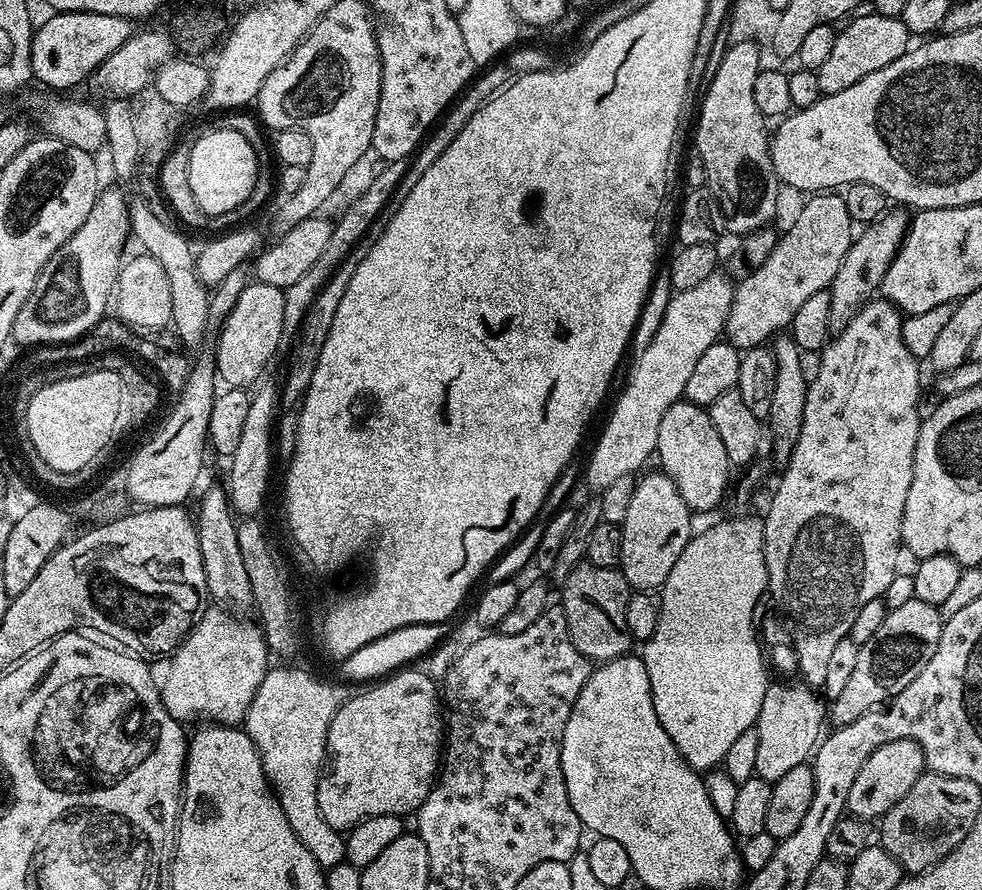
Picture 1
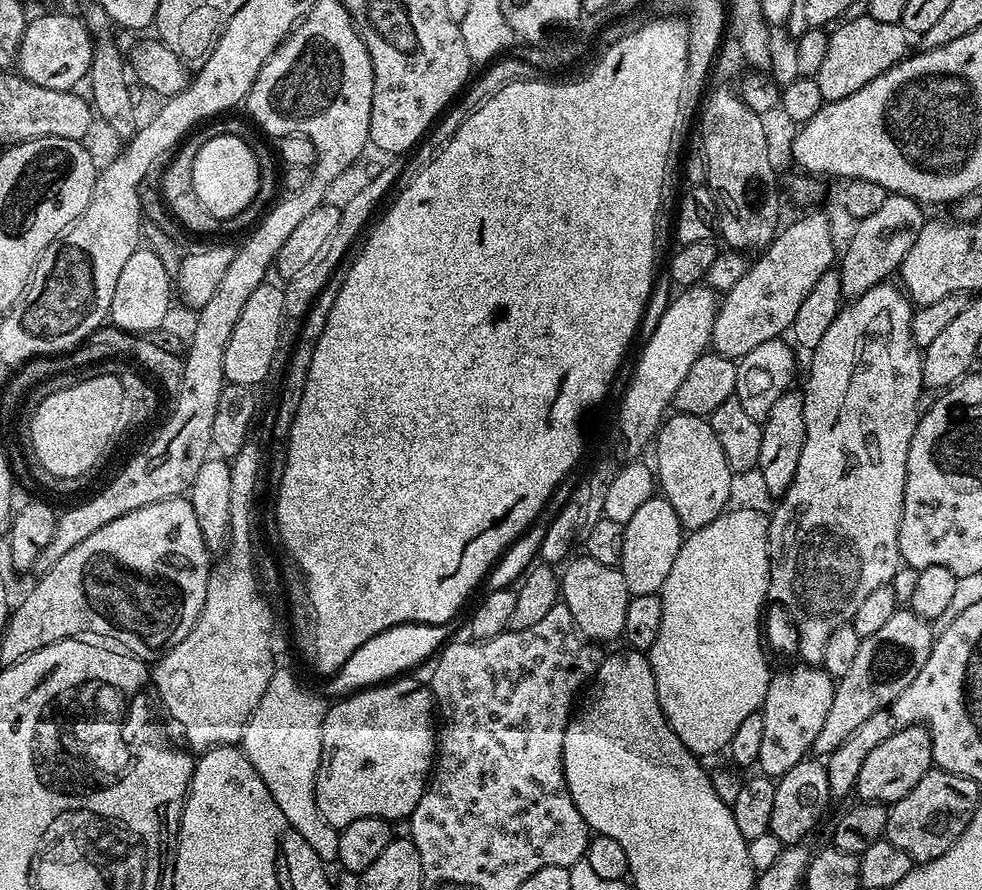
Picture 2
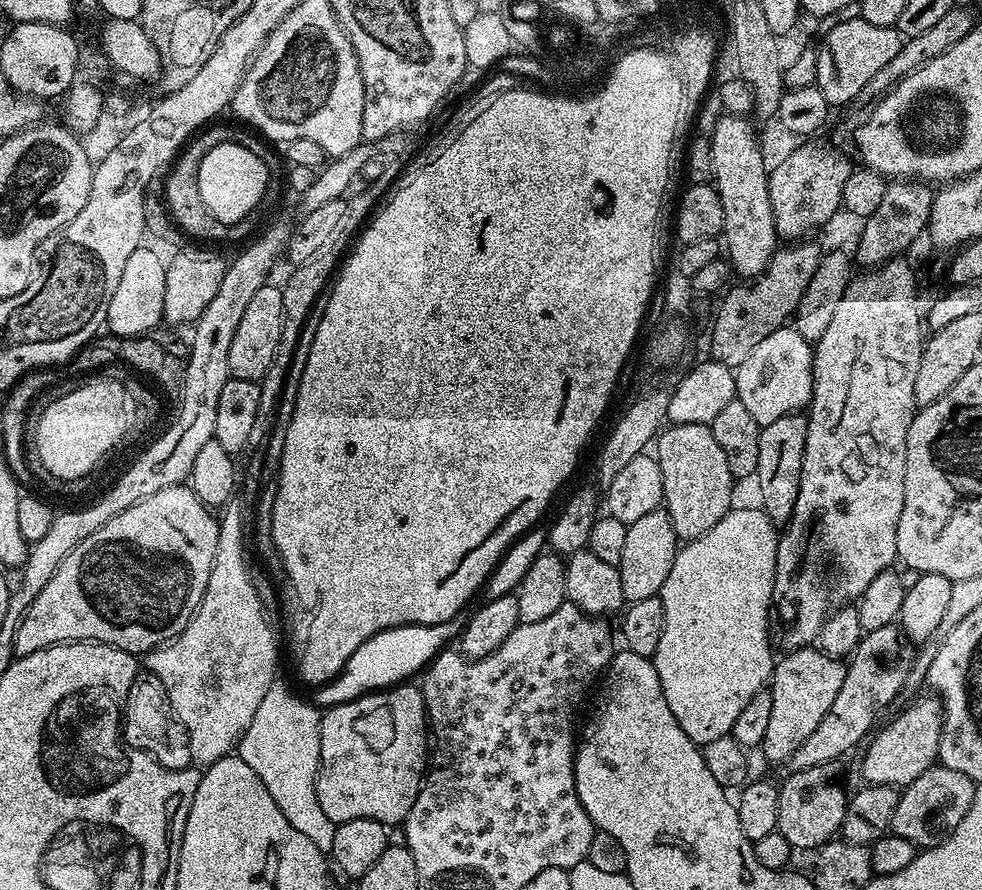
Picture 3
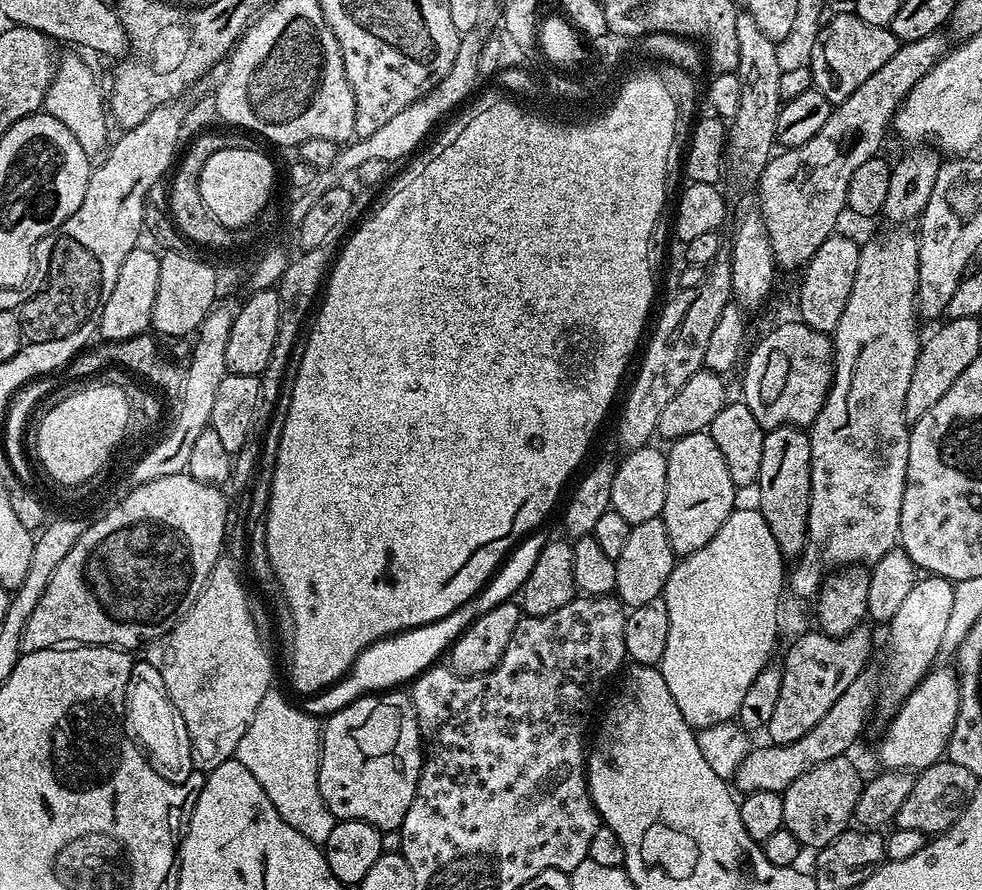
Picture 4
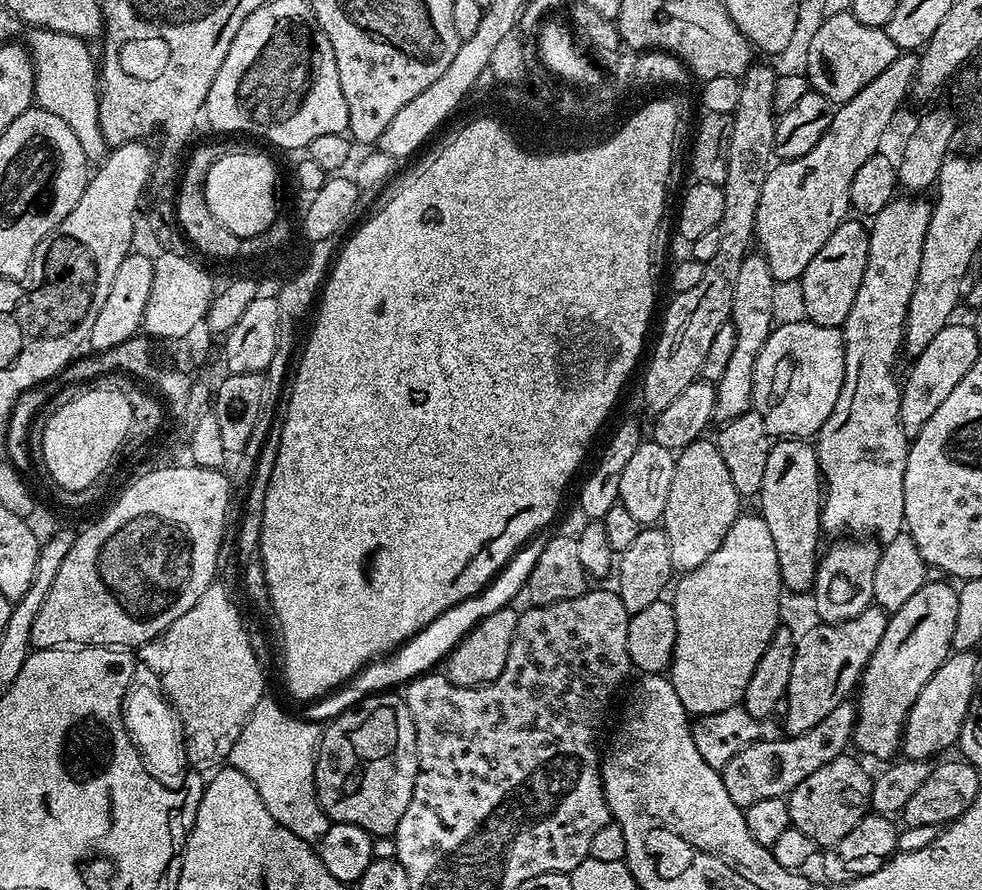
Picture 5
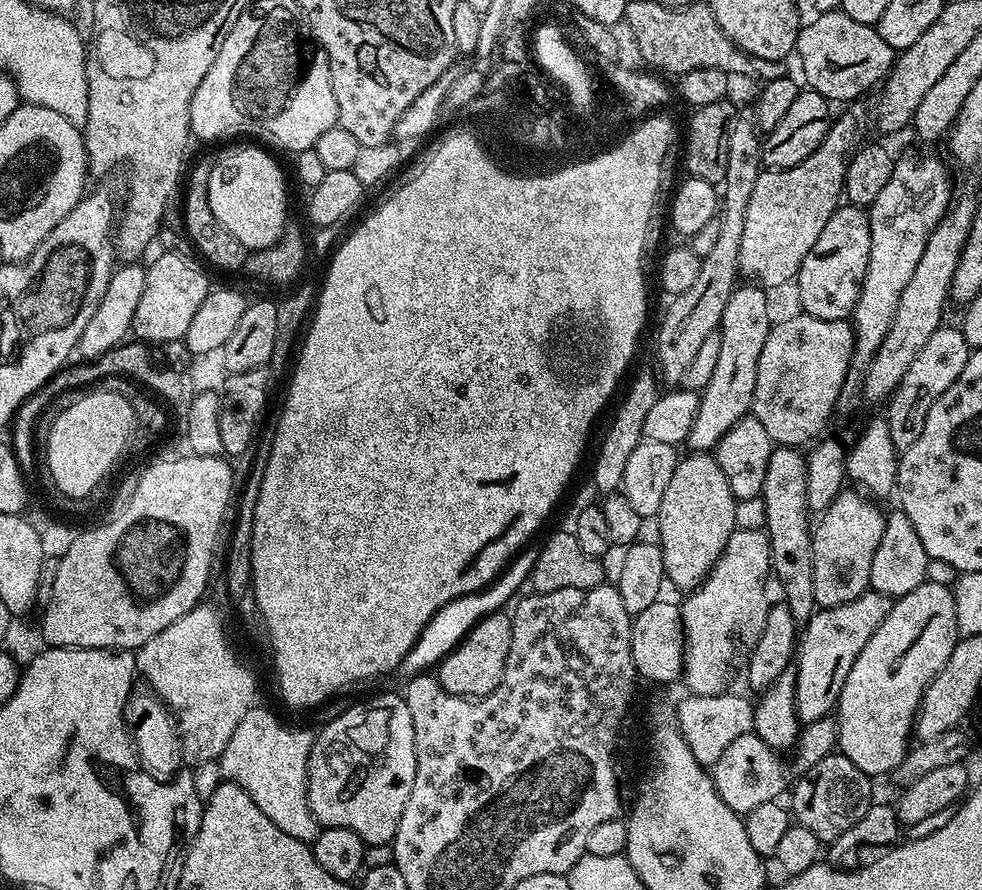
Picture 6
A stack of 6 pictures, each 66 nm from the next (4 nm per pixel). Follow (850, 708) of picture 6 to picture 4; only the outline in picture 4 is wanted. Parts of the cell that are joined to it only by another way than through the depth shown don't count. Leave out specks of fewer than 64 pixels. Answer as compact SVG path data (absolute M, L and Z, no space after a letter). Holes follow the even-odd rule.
M925 575L917 579L914 590L906 594L898 614L887 625L888 657L884 660L884 673L880 676L880 697L876 704L885 718L895 716L905 698L924 681L924 675L937 663L936 655L946 644L946 626L950 622L950 609L954 607L953 581L941 576Z

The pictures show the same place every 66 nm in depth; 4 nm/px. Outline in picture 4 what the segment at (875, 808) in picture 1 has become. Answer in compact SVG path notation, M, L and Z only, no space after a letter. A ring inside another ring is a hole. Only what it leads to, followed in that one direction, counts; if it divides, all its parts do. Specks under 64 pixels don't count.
M933 667L924 681L905 698L891 717L888 729L880 740L881 765L888 768L923 770L945 759L952 731L960 713L960 677L948 668Z

